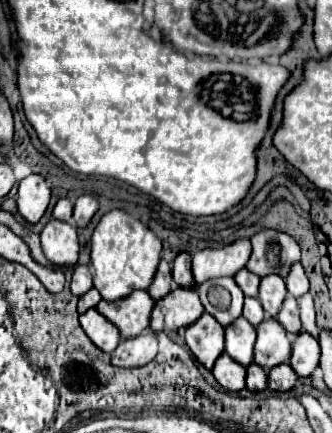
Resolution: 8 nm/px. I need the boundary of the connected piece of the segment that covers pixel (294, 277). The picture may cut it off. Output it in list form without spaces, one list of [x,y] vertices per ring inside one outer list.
[[[293,265],[291,267],[291,273],[287,277],[287,291],[295,299],[299,299],[301,295],[309,293],[309,279],[307,279],[307,275],[305,275],[305,271],[303,271],[301,265]]]

